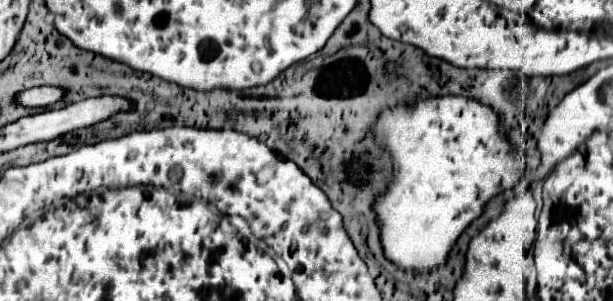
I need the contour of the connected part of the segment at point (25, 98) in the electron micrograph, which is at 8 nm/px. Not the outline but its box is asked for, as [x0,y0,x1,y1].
[18,86,66,106]

